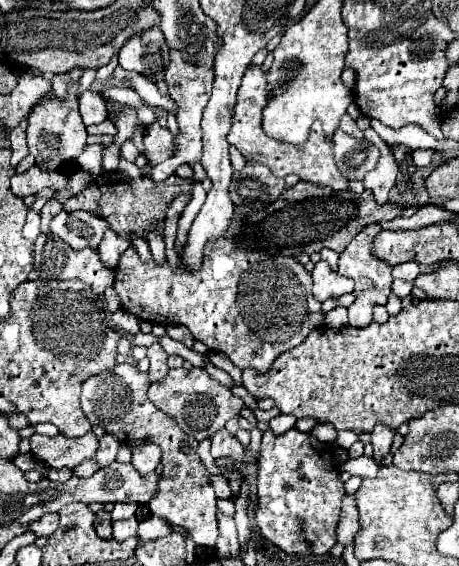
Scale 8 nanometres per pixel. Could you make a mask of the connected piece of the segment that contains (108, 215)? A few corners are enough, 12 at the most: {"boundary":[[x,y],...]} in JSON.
{"boundary":[[193,179],[95,181],[65,211],[89,211],[121,237],[163,231]]}

